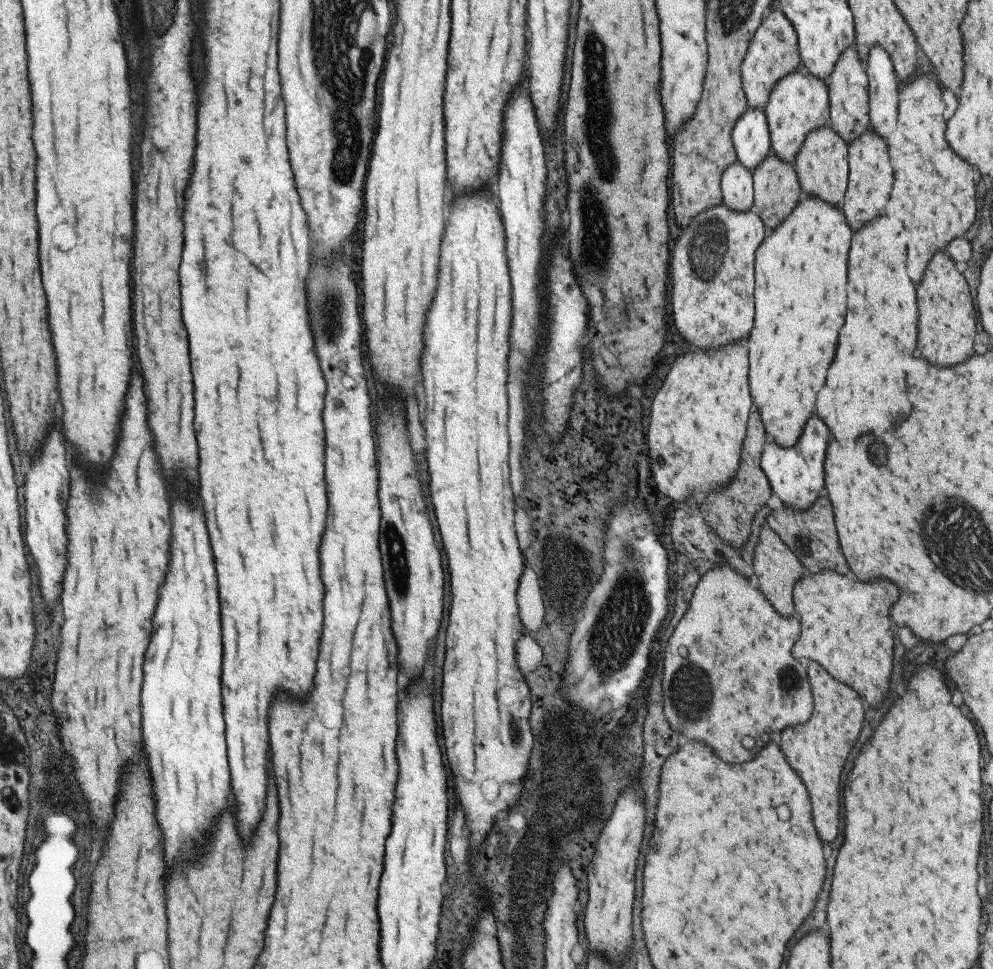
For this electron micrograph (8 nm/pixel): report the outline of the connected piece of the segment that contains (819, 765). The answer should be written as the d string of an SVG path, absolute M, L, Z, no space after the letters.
M807 662L807 680L813 692L813 714L801 728L787 728L781 732L779 748L787 764L805 784L811 798L815 830L821 842L829 844L835 840L839 828L839 776L861 730L863 706L851 688L835 682L819 664Z

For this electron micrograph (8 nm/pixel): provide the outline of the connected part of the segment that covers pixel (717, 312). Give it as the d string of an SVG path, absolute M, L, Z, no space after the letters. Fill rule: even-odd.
M723 203L719 206L704 210L699 213L699 216L693 218L693 224L689 224L687 230L681 232L681 236L677 238L675 246L671 248L671 272L669 272L669 278L671 278L671 318L673 318L673 324L677 328L677 332L681 334L681 338L685 338L685 342L689 342L693 346L693 350L697 351L709 351L716 350L729 344L729 342L737 342L737 340L745 340L753 328L753 266L754 266L754 254L756 248L761 244L765 236L765 230L763 230L763 224L759 220L758 216L755 216L750 210L745 212L730 211Z

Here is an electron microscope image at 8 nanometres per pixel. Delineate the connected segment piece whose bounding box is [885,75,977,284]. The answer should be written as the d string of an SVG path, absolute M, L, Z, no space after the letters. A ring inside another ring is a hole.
M925 75L918 76L899 85L897 100L895 132L899 134L885 140L893 162L893 188L885 206L885 222L901 226L905 272L917 284L931 256L971 228L977 216L975 184L973 168L955 156L943 138L945 120L939 86Z

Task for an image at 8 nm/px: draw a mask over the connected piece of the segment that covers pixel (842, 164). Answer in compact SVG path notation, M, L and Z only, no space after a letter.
M827 126L811 131L804 138L793 164L803 196L815 197L827 204L837 206L844 199L848 183L847 153L846 142Z

